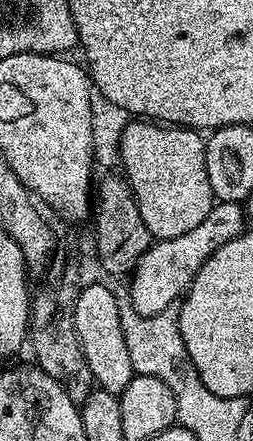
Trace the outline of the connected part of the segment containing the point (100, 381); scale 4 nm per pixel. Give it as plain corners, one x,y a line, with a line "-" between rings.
94,282
91,286
83,285
78,292
74,319
80,352
84,352
84,360
88,360
95,387
120,396
133,380
135,372
132,356
128,356
128,344
124,341
124,328
120,324
119,301
119,295
114,295
102,282

